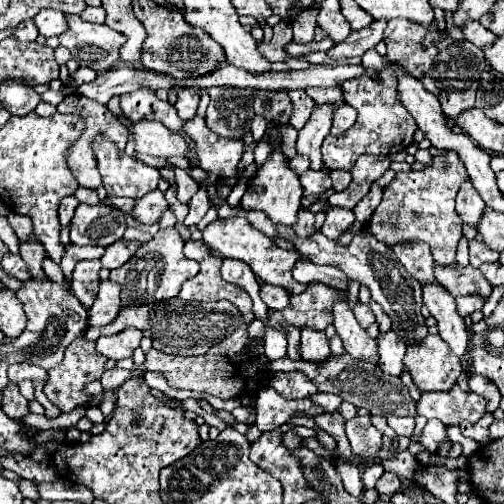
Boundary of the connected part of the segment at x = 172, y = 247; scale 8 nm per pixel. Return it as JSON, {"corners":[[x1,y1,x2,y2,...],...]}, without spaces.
{"corners":[[169,227,165,231,159,231,151,241,143,243,141,249,125,265,111,271,109,279,113,279,123,287,121,291,123,305,137,305,137,303,141,305,141,303,153,303,153,301,177,297,183,281,199,273,199,263,183,255,183,245,185,241,181,239,179,231,175,227]]}

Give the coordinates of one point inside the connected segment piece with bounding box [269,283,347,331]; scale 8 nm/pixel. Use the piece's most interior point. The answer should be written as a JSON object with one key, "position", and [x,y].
{"position":[313,307]}

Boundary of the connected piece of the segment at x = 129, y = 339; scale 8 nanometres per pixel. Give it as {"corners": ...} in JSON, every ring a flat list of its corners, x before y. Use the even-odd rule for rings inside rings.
{"corners":[[127,327,125,331,111,335,111,337,99,337,97,339,97,349,109,359,127,359,133,355,133,351,139,347,143,333,135,327]]}

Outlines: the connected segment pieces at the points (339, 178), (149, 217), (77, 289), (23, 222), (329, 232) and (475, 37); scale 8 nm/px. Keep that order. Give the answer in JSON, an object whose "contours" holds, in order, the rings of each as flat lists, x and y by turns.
{"contours":[[[331,171,331,179,333,179,333,189,343,191,351,183,351,173,349,171]],[[155,189,155,191,151,191,145,197,141,197,141,199,135,201,135,207,131,211,131,217,135,221,141,221,143,225,153,225,155,221,161,219,161,215,167,209,169,209,169,205,167,205,165,195,159,189]],[[91,259,91,261,79,261,75,265,73,271,73,293,77,295,77,299,89,309,97,297,97,289,99,289,99,269,101,269,101,261,99,259]],[[11,211,11,213,7,215,7,221,9,221,9,225,11,225,13,231,15,231,15,235,17,235,21,241,33,239,33,233,31,233,31,219,29,219,29,217,23,217,23,215]],[[331,207,327,211,327,219,321,227,321,233,327,237,327,239,339,239,343,233,347,233,353,225,355,217,353,217,353,211,349,209,341,209,341,207]],[[467,21,465,25,461,25,461,31,463,31,465,39,471,41,473,45,477,45,479,49,483,49,483,47,491,45,491,41,495,41,495,35,489,29,485,29,479,21]]]}

